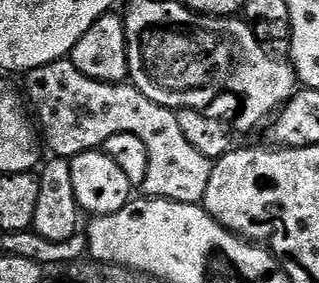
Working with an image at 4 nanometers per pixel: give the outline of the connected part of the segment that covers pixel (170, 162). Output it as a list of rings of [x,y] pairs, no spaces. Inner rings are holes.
[[[66,59],[27,71],[24,79],[24,95],[27,100],[34,99],[32,111],[41,138],[55,156],[71,160],[84,151],[105,146],[108,137],[116,133],[132,133],[148,149],[148,177],[144,177],[141,194],[152,199],[201,204],[204,193],[208,193],[208,177],[212,177],[214,163],[184,137],[178,116],[171,108],[148,101],[133,84],[98,82],[86,77]],[[38,79],[46,80],[38,87]]]

